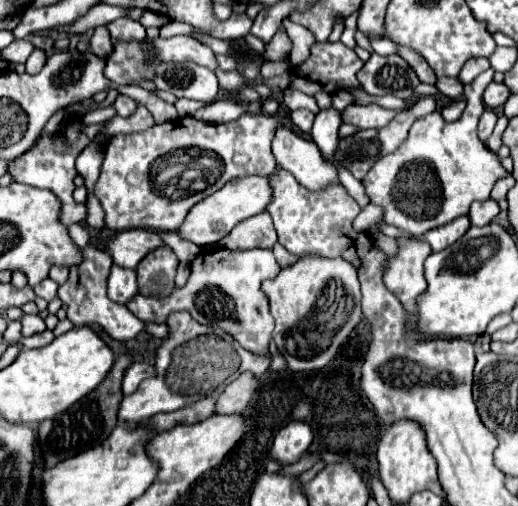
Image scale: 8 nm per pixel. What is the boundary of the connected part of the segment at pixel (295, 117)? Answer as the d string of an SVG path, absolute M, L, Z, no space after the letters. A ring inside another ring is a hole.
M294 110L294 112L290 112L290 118L292 118L292 122L294 122L302 132L310 132L312 122L314 122L314 114L312 114L312 112L308 112L308 110Z

